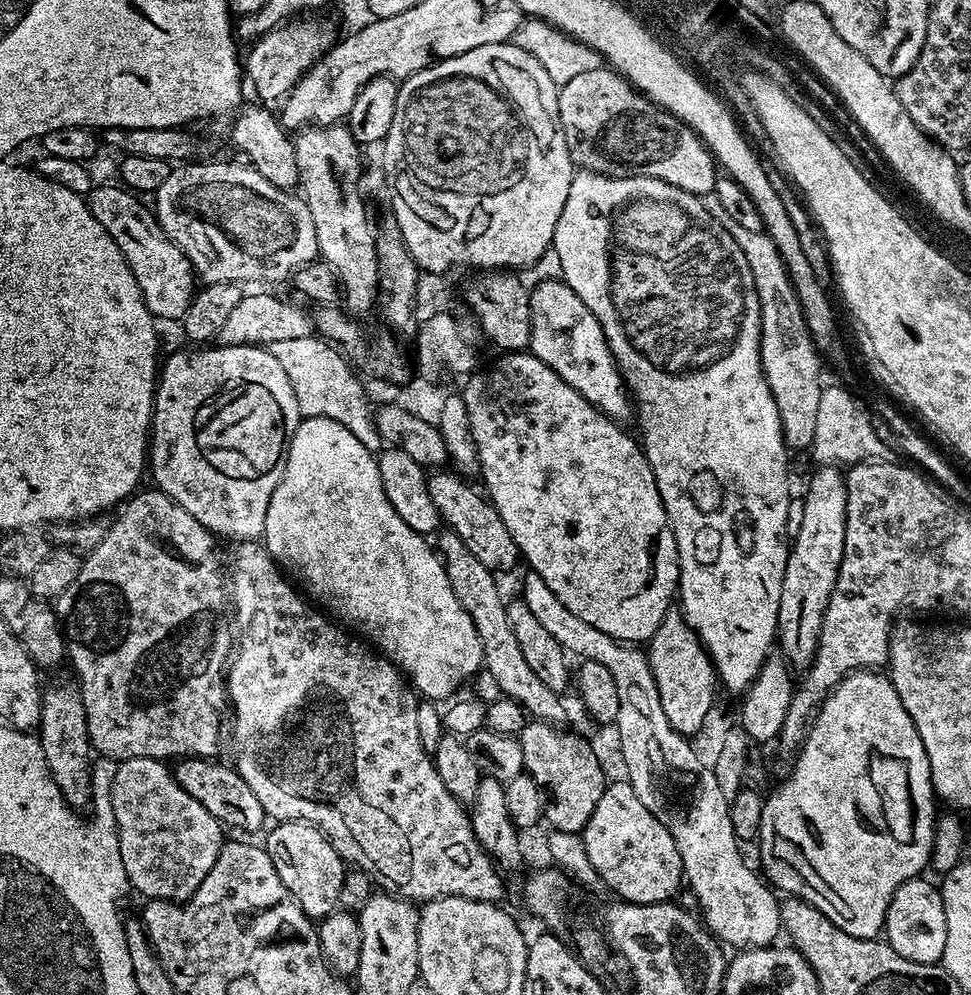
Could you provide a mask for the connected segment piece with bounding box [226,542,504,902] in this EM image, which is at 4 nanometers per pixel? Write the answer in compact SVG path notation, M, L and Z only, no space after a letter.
M240 542L233 548L236 549L232 552L232 568L230 564L230 612L234 617L234 651L226 669L226 696L231 707L232 704L236 707L236 725L232 728L232 748L236 751L234 767L237 774L246 782L246 786L254 790L258 802L262 802L265 817L272 819L273 816L273 821L276 822L305 820L308 824L312 824L328 837L334 850L338 850L338 854L344 859L345 865L367 872L379 883L381 880L382 883L389 884L392 887L389 889L395 890L404 900L427 902L443 896L461 896L471 900L499 901L501 899L499 896L504 892L504 880L500 877L501 869L497 867L492 857L482 850L472 829L469 809L461 800L454 798L450 790L446 790L442 778L438 778L435 759L422 746L422 738L418 738L416 713L418 696L410 687L404 673L387 656L373 650L363 639L349 634L339 623L329 619L323 611L313 607L297 591L293 581L272 559L272 555L264 549L263 543Z

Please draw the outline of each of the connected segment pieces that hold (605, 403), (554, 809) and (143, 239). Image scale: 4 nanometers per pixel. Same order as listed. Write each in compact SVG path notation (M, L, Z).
M563 279L542 282L537 288L529 291L528 301L532 327L530 330L532 355L546 362L546 366L550 366L550 370L554 370L554 374L558 374L562 382L574 386L574 390L578 390L578 394L582 394L582 398L589 400L598 411L611 416L617 422L623 421L623 416L627 412L629 415L630 412L630 397L625 389L624 379L620 377L620 372L616 368L616 359L612 357L612 351L609 350L608 343L601 332L600 323L594 318L594 314L590 314L586 302L582 302L582 298L578 298L571 286L565 284Z
M529 719L518 739L522 746L524 772L531 776L546 793L544 820L549 829L583 833L598 798L602 798L606 779L602 766L594 756L594 750L587 739L572 732L560 732L559 727L545 724L542 720Z
M113 184L93 187L86 198L90 214L102 222L102 230L106 230L106 234L114 238L118 250L122 250L122 258L126 258L153 317L157 321L179 321L198 288L198 277L192 270L192 263L183 250L161 230L155 211L149 205L147 208L139 195Z

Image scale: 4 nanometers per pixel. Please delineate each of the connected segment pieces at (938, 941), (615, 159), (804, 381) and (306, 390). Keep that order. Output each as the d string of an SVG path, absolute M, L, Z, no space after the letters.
M924 879L907 880L903 888L896 891L896 897L890 902L884 919L883 935L887 944L898 954L902 954L902 958L940 964L944 958L944 903L937 885L935 883L932 885L930 881Z
M607 66L577 75L558 88L558 114L560 125L570 150L570 158L577 169L596 172L600 176L649 176L667 184L678 186L701 198L707 197L715 189L718 179L718 165L707 146L696 136L692 128L687 128L678 117L665 112L660 105L648 99L634 87L627 76L612 71Z
M732 224L730 231L742 254L746 254L746 262L750 262L750 274L754 276L754 286L760 303L760 361L764 377L770 386L770 394L774 396L774 406L778 406L784 442L792 450L808 448L811 444L813 447L818 440L816 427L818 398L822 387L822 357L808 333L802 306L788 277L788 268L782 262L780 252L767 232L742 230L742 226L737 224Z
M313 334L306 338L293 338L287 342L274 342L270 350L274 358L278 358L282 370L286 370L290 386L294 386L294 398L298 398L301 417L330 418L346 426L346 430L350 430L350 434L354 434L354 438L358 438L358 442L362 442L366 450L374 454L381 451L382 441L376 429L373 409L368 409L368 400L364 397L363 386L360 385L361 377L333 345Z

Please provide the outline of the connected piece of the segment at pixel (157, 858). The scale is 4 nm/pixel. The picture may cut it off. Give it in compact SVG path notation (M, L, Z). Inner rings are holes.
M154 758L119 761L112 779L112 805L129 885L148 900L183 902L210 874L226 832L202 802L178 786L173 769L168 767L165 761Z

